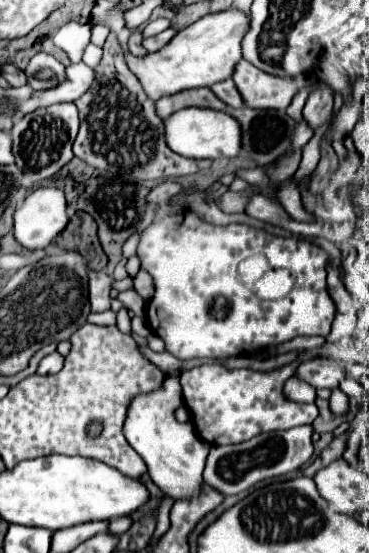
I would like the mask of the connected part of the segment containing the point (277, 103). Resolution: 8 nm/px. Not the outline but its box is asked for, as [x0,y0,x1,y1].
[233,59,315,109]

